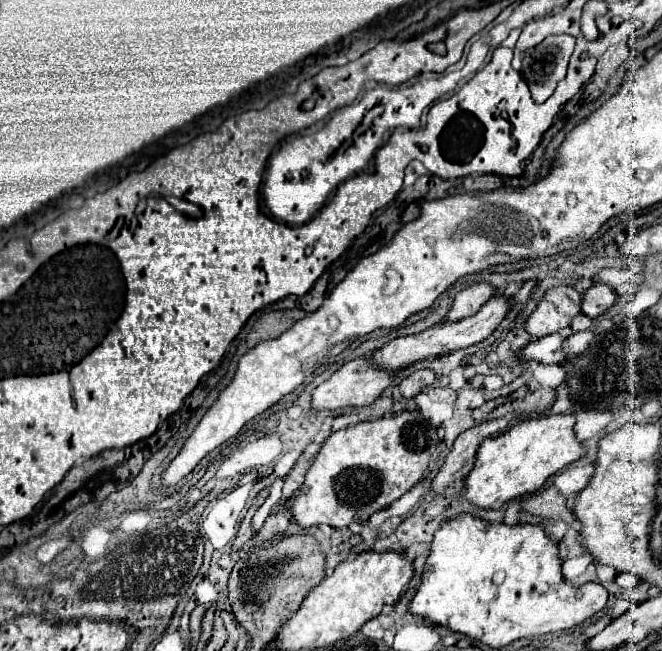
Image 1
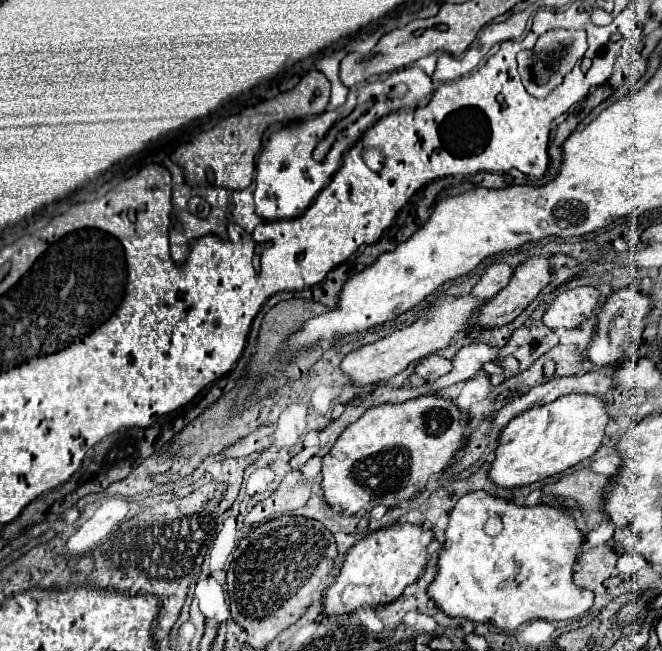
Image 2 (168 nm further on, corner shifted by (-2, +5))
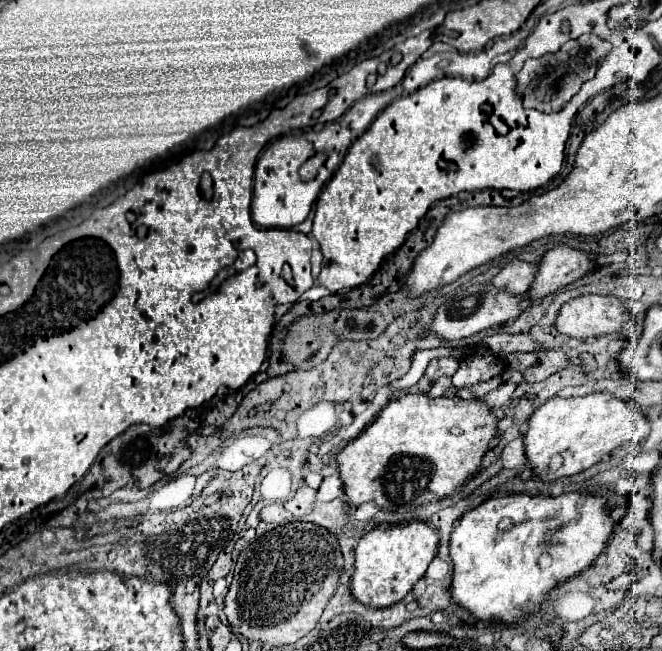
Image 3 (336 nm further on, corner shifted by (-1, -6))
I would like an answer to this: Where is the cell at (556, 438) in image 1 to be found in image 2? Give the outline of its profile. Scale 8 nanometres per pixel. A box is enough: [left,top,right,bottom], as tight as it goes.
[489,395,609,487]

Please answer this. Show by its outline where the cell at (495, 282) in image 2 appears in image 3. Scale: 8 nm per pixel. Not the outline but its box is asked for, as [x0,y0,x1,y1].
[492,260,536,296]

